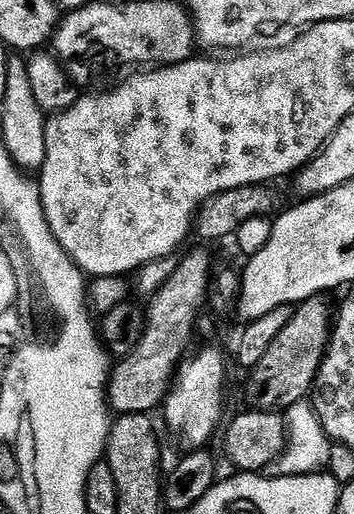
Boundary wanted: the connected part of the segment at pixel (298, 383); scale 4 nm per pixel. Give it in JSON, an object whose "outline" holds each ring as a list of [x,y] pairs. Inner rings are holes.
{"outline":[[[323,294],[310,297],[305,303],[299,304],[293,310],[290,317],[290,325],[278,333],[278,337],[266,349],[262,361],[258,361],[256,367],[251,368],[248,379],[248,388],[244,395],[248,398],[247,406],[258,411],[283,412],[290,405],[303,403],[309,398],[313,383],[316,382],[316,374],[320,372],[320,362],[324,360],[324,353],[328,350],[328,340],[332,337],[334,326],[334,307],[327,303]]]}

